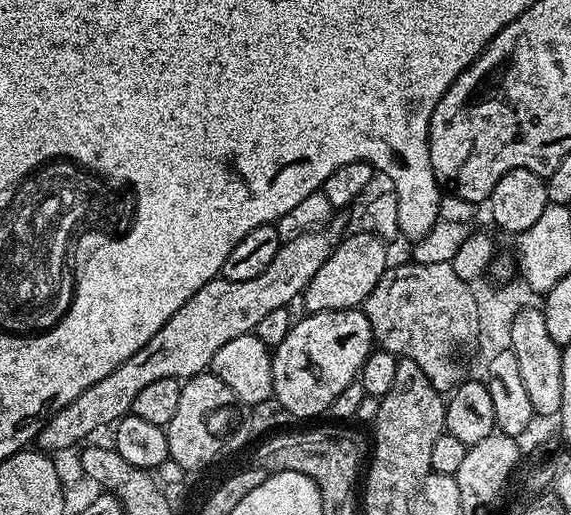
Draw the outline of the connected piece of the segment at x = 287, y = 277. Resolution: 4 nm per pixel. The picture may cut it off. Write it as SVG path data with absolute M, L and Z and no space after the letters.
M337 219L327 226L280 242L277 257L269 261L269 269L261 277L249 281L229 281L222 277L210 279L205 286L197 289L157 333L129 361L125 361L109 377L101 377L97 385L85 389L81 397L69 401L44 423L37 436L38 450L44 453L56 453L59 450L78 448L82 439L90 437L102 427L110 428L112 424L128 414L137 398L137 393L153 381L177 379L186 381L193 375L200 375L210 368L213 357L221 345L254 332L257 321L273 309L290 308L291 302L302 296L309 281L316 275L321 265L332 255L332 251L342 236L342 225Z

